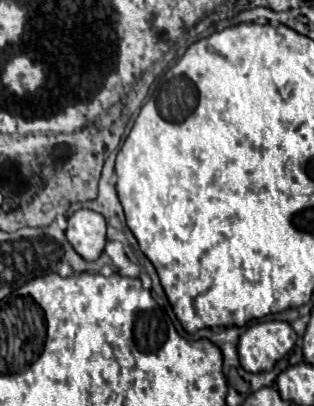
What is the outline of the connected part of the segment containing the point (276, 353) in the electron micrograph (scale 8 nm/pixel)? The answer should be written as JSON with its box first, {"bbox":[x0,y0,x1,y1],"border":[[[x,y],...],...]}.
{"bbox":[238,321,296,373],"border":[[[260,321],[250,325],[238,343],[238,357],[244,371],[264,373],[294,347],[296,333],[286,321]]]}

